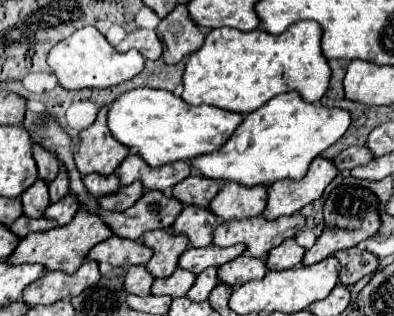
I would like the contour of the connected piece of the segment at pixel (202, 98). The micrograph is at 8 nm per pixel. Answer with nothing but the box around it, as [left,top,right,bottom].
[181,21,331,113]

